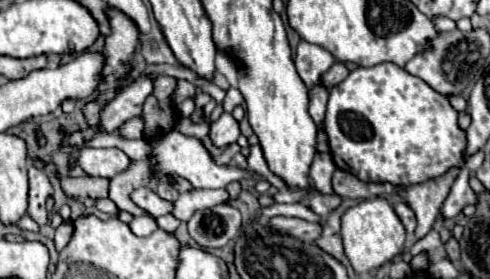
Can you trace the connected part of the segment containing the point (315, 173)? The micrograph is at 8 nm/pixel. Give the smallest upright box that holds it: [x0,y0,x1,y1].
[310,153,336,195]

